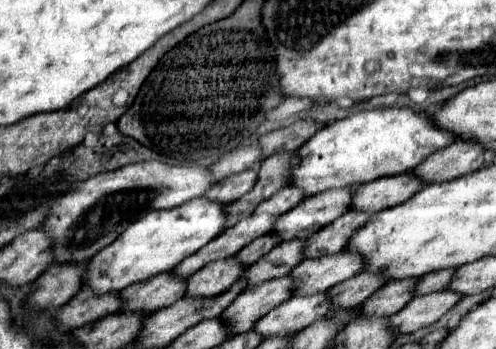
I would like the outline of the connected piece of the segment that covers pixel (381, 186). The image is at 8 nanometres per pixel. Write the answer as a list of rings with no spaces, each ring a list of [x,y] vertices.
[[[412,174],[378,178],[374,182],[362,184],[360,190],[356,190],[356,194],[352,196],[352,210],[372,210],[372,214],[374,214],[374,212],[392,208],[392,206],[408,200],[422,186],[424,186],[424,182],[414,178]]]

